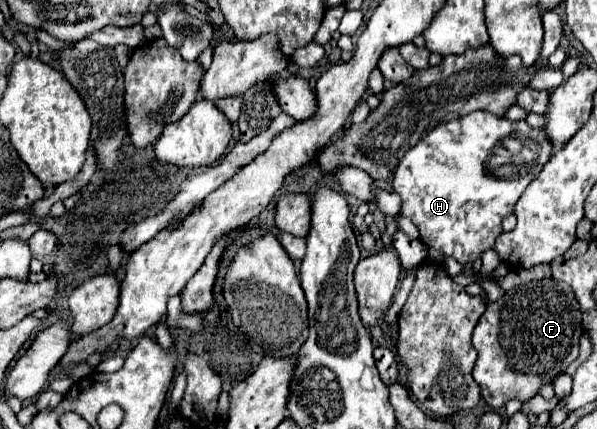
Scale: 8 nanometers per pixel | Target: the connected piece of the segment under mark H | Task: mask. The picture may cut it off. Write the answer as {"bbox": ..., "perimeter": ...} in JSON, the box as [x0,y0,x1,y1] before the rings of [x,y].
{"bbox":[392,111,552,267],"perimeter":[[[474,111],[474,113],[468,113],[464,117],[458,117],[458,119],[452,119],[452,121],[446,121],[446,123],[440,123],[436,125],[422,141],[418,141],[418,145],[414,145],[402,159],[402,163],[396,167],[396,173],[394,173],[394,179],[392,179],[392,185],[394,185],[394,191],[402,197],[402,217],[408,217],[420,231],[420,239],[426,247],[434,247],[434,249],[440,249],[446,257],[456,257],[458,263],[462,267],[466,267],[468,261],[474,261],[476,257],[480,257],[486,249],[490,249],[496,241],[496,237],[502,233],[502,219],[510,213],[514,213],[514,205],[516,201],[520,199],[520,195],[524,193],[524,189],[538,177],[538,173],[544,169],[544,165],[548,163],[552,155],[552,143],[546,135],[546,131],[542,127],[530,127],[526,121],[508,121],[506,117],[496,117],[496,115],[490,115],[490,111]]]}

